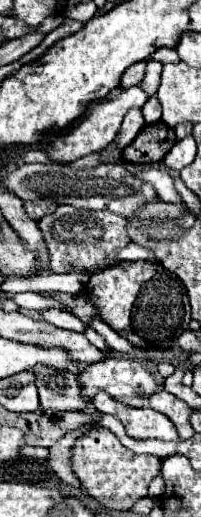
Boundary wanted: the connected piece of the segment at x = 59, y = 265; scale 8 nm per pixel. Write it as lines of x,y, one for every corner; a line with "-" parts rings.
58,205
56,213
44,217
38,223
50,251
50,269
54,273
100,273
110,269
114,263
108,261
108,255
124,249
130,243
128,223
130,221
126,217
114,215
110,211
88,211
70,205

